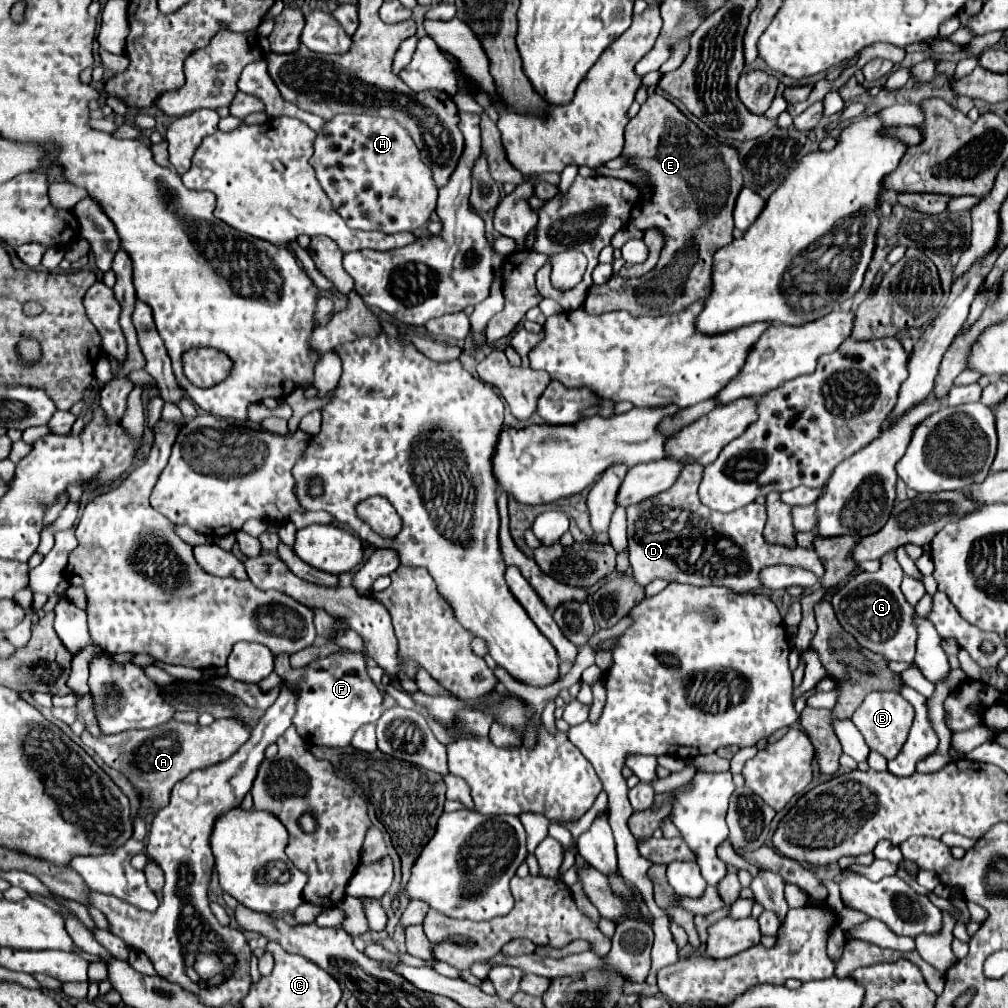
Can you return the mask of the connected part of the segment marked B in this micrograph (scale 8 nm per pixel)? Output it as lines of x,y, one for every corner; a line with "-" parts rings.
874,692
874,694
868,694
860,707
854,712
852,722
862,732
866,744
872,750
880,752
886,760
892,760
900,752
900,746
904,744
904,738
908,736
908,730
914,722
914,708
898,692
884,692
884,694

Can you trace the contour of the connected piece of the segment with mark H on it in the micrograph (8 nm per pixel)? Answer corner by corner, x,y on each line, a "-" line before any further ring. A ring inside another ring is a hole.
338,114
326,122
324,130
316,136
314,154
310,158
316,178
324,192
336,206
338,214
348,222
348,226
358,230
380,230
386,234
394,232
414,232
428,224
430,214
436,208
438,188
432,180
430,168
420,160
420,150
408,132
398,126
398,122
384,120
380,116
366,114

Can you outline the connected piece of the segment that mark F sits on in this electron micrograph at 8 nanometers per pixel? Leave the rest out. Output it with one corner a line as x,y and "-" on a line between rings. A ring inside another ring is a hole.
342,648
324,658
314,658
310,664
296,670
290,666
290,654
284,652
274,656
274,672
282,676
280,686
296,690
298,698
292,724
296,726
304,742
316,746
346,748
352,740
352,734
360,726
376,722
380,718
382,694
368,676
366,662
368,662
366,652
354,652
348,648

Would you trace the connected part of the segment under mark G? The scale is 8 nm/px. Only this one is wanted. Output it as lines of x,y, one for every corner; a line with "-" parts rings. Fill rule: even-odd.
892,552
882,558
878,572
856,576
846,586
842,586
832,596
832,606
840,626
850,632
862,648
868,648
886,660
912,664
916,650
916,628
912,624
912,606
900,592
902,576
904,572
896,562
896,554

